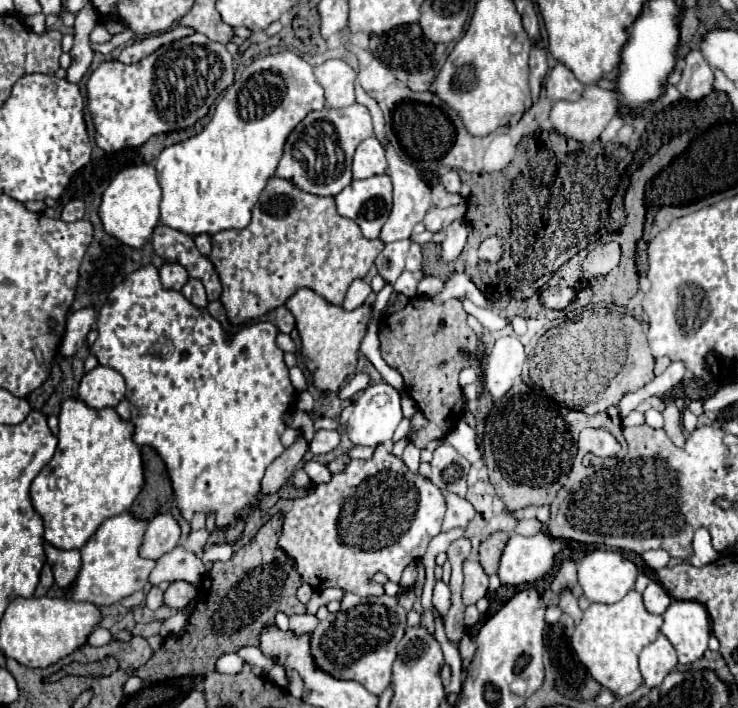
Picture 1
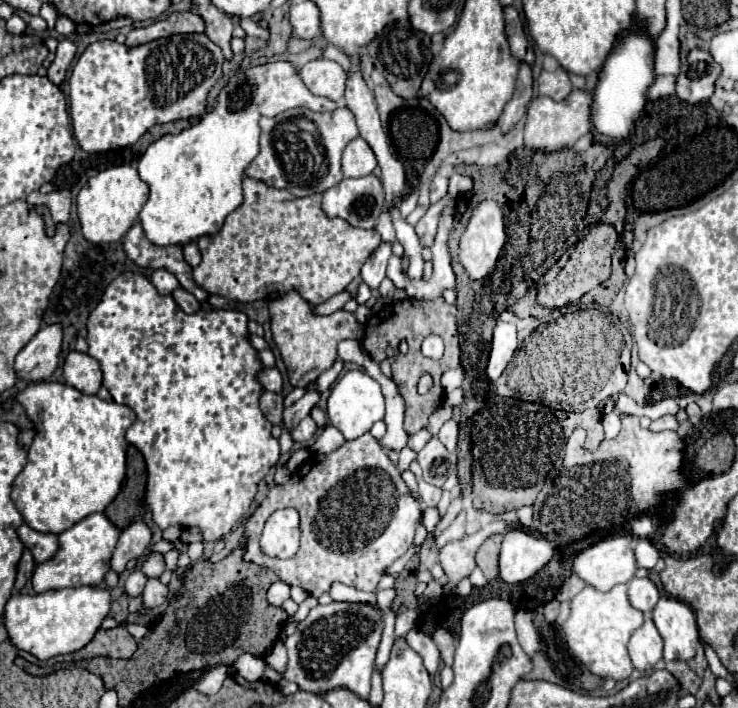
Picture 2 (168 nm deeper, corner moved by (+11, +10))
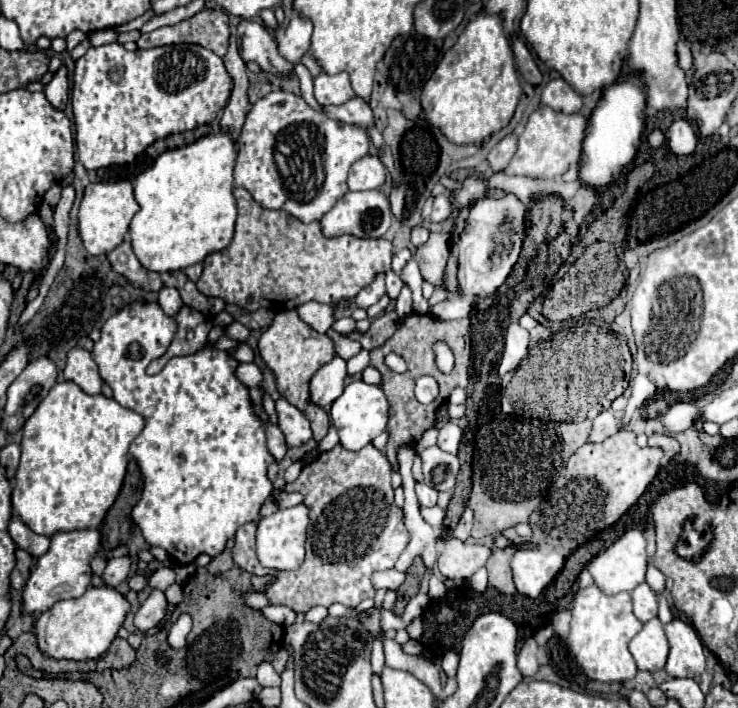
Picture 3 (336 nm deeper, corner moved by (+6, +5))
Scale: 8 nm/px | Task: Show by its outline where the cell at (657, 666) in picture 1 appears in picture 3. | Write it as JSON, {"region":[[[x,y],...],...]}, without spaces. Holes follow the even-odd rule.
{"region":[[[658,618],[646,622],[644,628],[632,638],[630,652],[636,660],[638,670],[656,672],[664,668],[668,658],[668,640],[664,636],[664,628]]]}

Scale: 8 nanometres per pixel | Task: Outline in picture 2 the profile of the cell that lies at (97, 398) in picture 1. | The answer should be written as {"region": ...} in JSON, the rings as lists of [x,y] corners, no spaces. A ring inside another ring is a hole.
{"region":[[[75,349],[67,355],[63,363],[63,377],[71,387],[79,389],[85,395],[95,395],[103,381],[99,363],[87,353],[79,353]]]}

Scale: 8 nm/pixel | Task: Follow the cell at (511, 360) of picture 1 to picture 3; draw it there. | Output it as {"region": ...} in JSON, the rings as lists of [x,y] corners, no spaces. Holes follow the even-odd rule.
{"region":[[[510,324],[506,332],[506,346],[498,366],[498,374],[504,376],[506,372],[514,370],[526,354],[528,354],[528,332],[518,324]]]}

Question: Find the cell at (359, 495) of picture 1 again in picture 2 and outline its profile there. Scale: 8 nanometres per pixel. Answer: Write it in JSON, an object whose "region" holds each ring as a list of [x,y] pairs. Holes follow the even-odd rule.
{"region":[[[365,433],[355,441],[343,443],[333,453],[311,453],[311,457],[303,463],[301,471],[295,471],[285,485],[275,485],[267,493],[267,497],[245,523],[245,533],[241,539],[245,549],[243,559],[273,569],[281,581],[291,587],[299,585],[313,597],[321,597],[323,593],[327,593],[331,589],[331,583],[335,581],[361,591],[375,591],[383,571],[413,545],[415,525],[421,519],[421,513],[421,503],[411,497],[405,481],[401,479],[401,473],[389,461],[385,449],[371,433]],[[283,507],[295,507],[301,515],[301,547],[291,559],[271,559],[261,553],[259,537],[267,517]]]}

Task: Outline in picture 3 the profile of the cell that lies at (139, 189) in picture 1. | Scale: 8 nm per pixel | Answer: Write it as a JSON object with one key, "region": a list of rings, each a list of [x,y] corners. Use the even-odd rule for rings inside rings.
{"region":[[[118,180],[118,182],[94,182],[88,184],[84,190],[84,198],[80,202],[80,212],[78,212],[78,222],[80,222],[80,238],[84,242],[84,248],[92,254],[108,254],[124,242],[130,220],[132,216],[140,210],[136,198],[134,198],[134,188],[130,180]]]}

